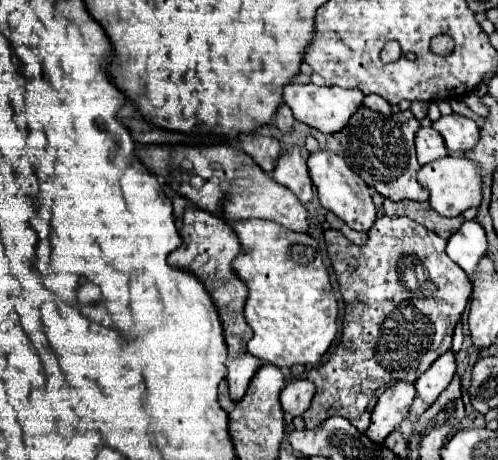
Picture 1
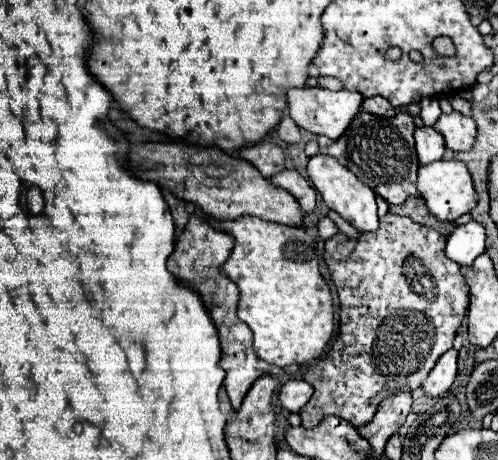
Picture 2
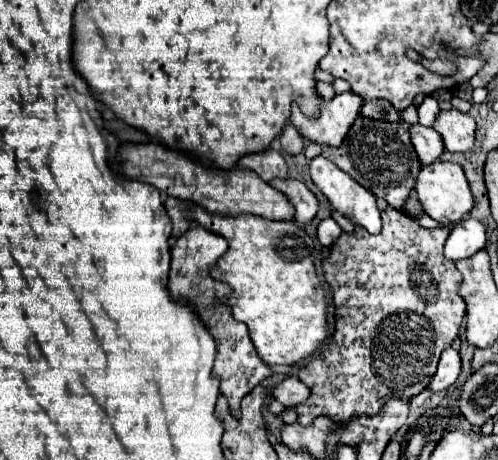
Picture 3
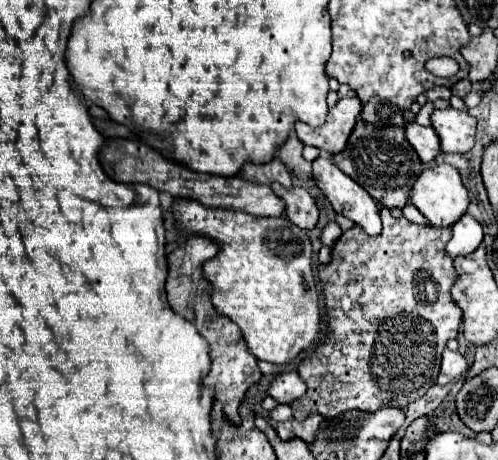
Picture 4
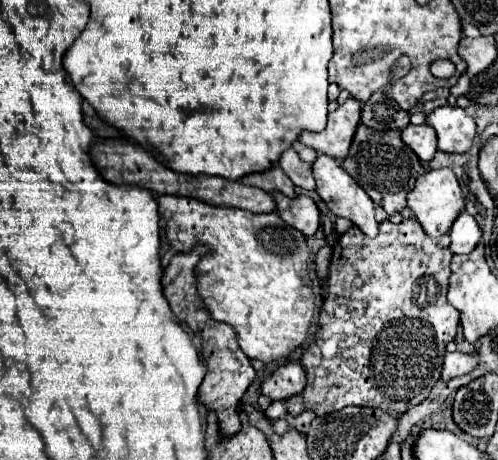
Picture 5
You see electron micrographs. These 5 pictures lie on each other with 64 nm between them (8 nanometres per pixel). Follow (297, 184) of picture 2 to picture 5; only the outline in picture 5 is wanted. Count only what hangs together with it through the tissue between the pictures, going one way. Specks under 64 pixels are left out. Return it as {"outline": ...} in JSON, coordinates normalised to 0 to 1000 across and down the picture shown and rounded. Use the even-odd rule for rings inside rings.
{"outline":[[[550,417],[546,430],[554,439],[558,470],[574,487],[594,496],[610,513],[631,513],[635,509],[635,500],[643,491],[643,461],[639,461],[639,448],[631,443],[631,435],[622,426],[578,430],[562,417]]]}

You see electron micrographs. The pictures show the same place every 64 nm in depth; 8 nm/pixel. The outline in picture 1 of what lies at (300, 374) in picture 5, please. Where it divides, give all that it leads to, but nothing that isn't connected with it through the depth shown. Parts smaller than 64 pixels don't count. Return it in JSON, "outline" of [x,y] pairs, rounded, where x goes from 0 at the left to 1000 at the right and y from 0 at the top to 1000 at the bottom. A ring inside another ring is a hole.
{"outline":[[[586,826],[566,852],[562,852],[562,878],[570,896],[582,896],[586,904],[606,904],[606,896],[622,883],[627,861],[635,852],[635,839],[622,826]]]}

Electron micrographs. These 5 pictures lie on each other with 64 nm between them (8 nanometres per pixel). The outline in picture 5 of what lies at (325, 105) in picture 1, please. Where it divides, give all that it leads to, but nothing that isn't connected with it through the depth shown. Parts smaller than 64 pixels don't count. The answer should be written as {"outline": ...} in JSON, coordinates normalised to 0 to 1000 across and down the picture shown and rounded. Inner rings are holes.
{"outline":[[[703,213],[699,222],[679,230],[679,239],[659,248],[659,274],[643,291],[606,287],[602,309],[643,335],[691,348],[691,339],[699,339],[707,296],[715,291],[715,278],[723,270],[723,235],[723,222]]]}

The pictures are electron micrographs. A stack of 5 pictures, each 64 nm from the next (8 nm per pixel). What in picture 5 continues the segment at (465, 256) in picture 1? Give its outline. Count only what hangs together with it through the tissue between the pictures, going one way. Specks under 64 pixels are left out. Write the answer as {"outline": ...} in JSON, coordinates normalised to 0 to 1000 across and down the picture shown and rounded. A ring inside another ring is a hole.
{"outline":[[[924,461],[924,470],[912,478],[900,509],[908,517],[904,543],[912,552],[940,552],[956,539],[964,513],[968,513],[968,500],[940,461]]]}

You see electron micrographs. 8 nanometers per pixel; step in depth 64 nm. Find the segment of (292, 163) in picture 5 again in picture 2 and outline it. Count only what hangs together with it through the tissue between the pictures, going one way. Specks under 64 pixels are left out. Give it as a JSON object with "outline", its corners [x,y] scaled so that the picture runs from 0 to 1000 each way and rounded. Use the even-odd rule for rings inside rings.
{"outline":[[[574,248],[558,274],[558,296],[574,309],[574,313],[598,313],[606,304],[598,274],[590,270],[590,261]]]}

